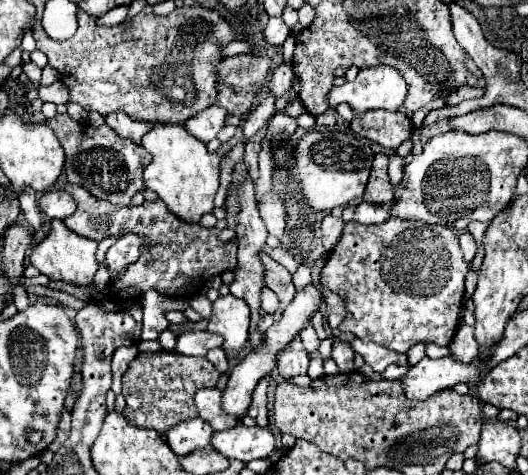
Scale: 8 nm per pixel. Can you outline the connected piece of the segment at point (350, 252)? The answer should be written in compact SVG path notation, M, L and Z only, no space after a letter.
M392 217L380 225L362 225L354 221L344 223L342 237L332 253L328 253L320 281L344 299L346 317L338 325L342 333L352 331L360 339L370 339L396 353L406 353L416 343L432 341L446 347L452 341L462 311L466 271L468 263L464 261L458 245L458 235L450 227Z

